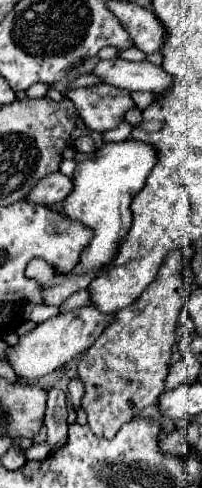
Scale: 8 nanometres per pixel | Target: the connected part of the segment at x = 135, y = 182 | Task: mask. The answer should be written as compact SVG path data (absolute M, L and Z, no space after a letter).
M135 140L113 142L97 148L89 160L77 162L73 174L73 190L63 200L61 214L73 222L81 222L83 226L93 230L93 236L85 250L81 252L79 264L69 274L89 274L99 270L115 260L119 252L119 242L127 236L133 224L131 214L131 198L143 188L151 166L155 166L157 154L149 144L139 144Z

